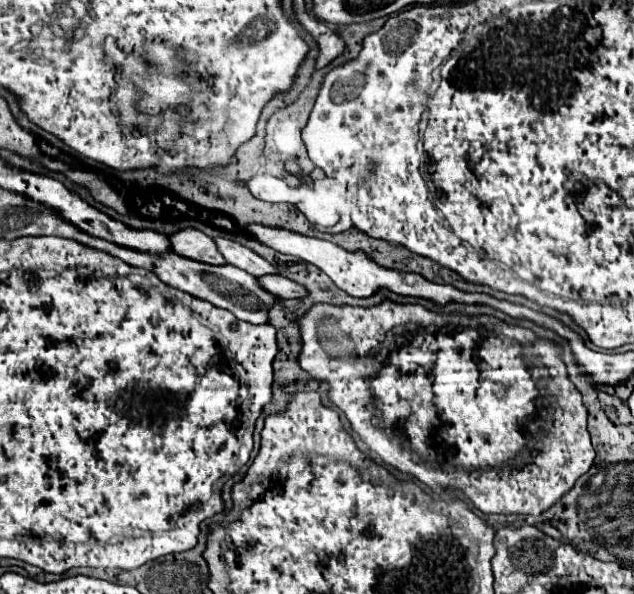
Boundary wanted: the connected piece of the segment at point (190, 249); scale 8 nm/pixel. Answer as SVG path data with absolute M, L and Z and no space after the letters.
M183 229L171 235L169 239L173 245L173 251L181 257L201 261L207 265L227 265L225 257L217 249L217 243L197 229Z

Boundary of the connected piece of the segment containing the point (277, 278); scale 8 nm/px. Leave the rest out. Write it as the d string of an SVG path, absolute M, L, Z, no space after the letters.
M265 275L265 277L259 277L259 283L281 299L303 299L309 293L303 285L299 285L297 281L291 281L283 275Z

